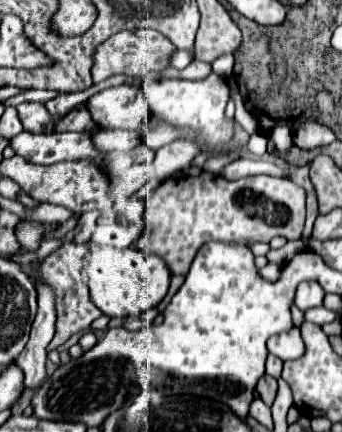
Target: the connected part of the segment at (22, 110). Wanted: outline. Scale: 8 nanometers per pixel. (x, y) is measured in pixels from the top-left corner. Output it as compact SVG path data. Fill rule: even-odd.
M20 103L16 105L16 111L24 130L32 133L51 133L55 123L60 120L60 117L50 117L42 103Z

